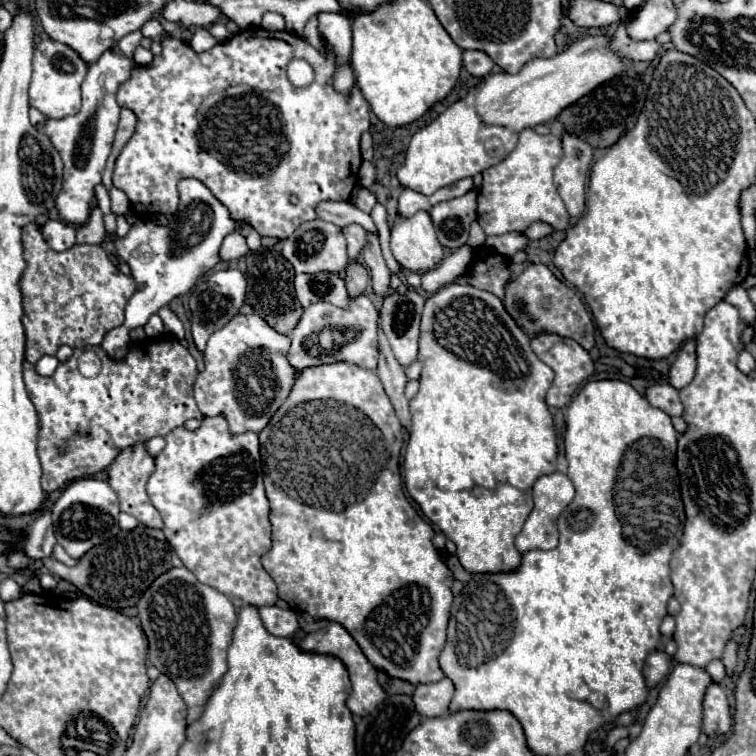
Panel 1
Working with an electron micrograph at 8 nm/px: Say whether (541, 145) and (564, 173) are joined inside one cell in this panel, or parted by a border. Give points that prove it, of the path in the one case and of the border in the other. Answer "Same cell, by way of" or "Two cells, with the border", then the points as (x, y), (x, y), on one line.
Two cells, with the border (560, 136), (563, 157), (554, 169), (554, 183), (572, 219)

